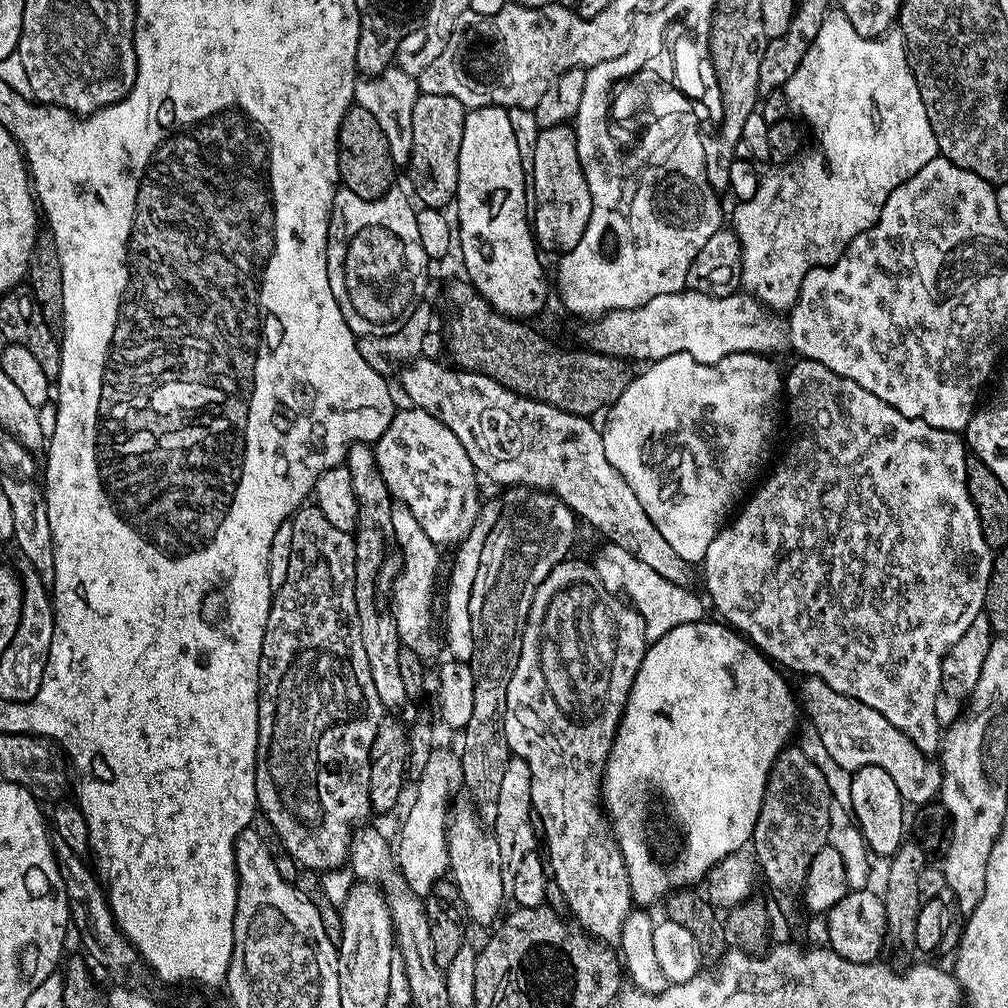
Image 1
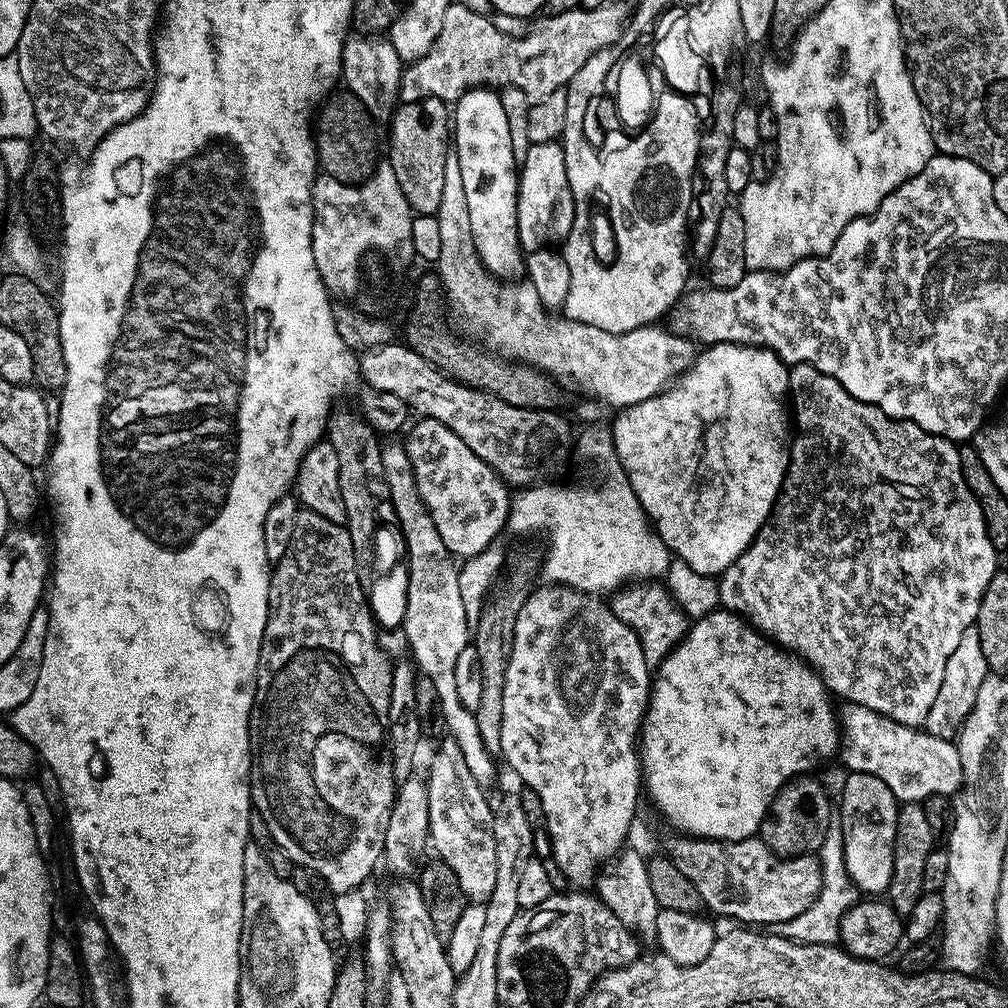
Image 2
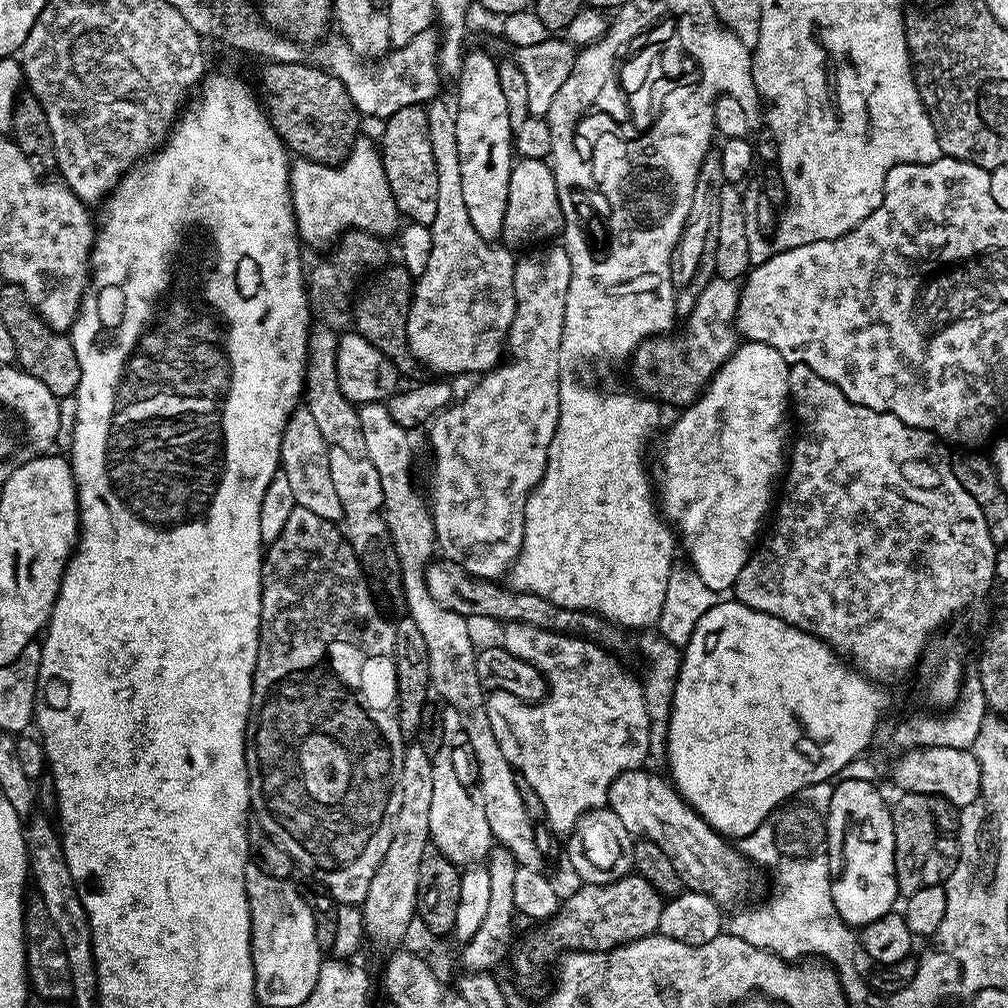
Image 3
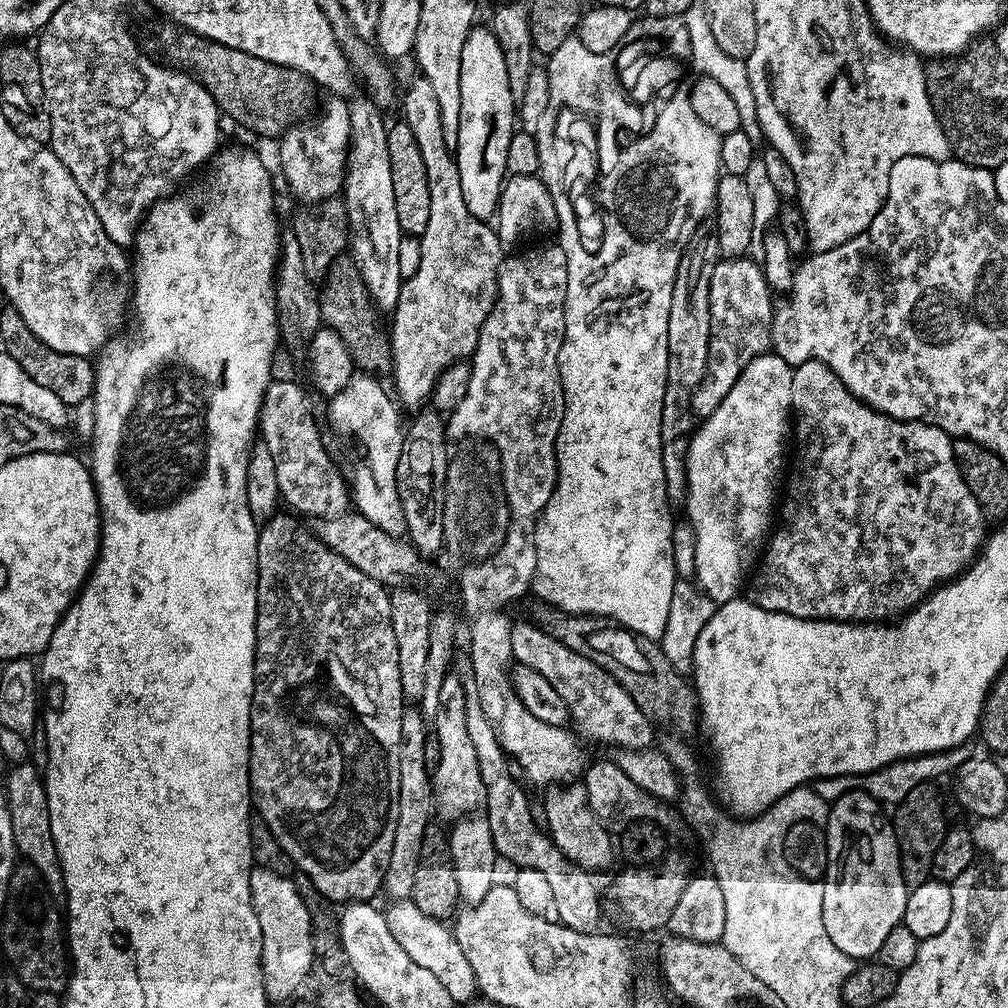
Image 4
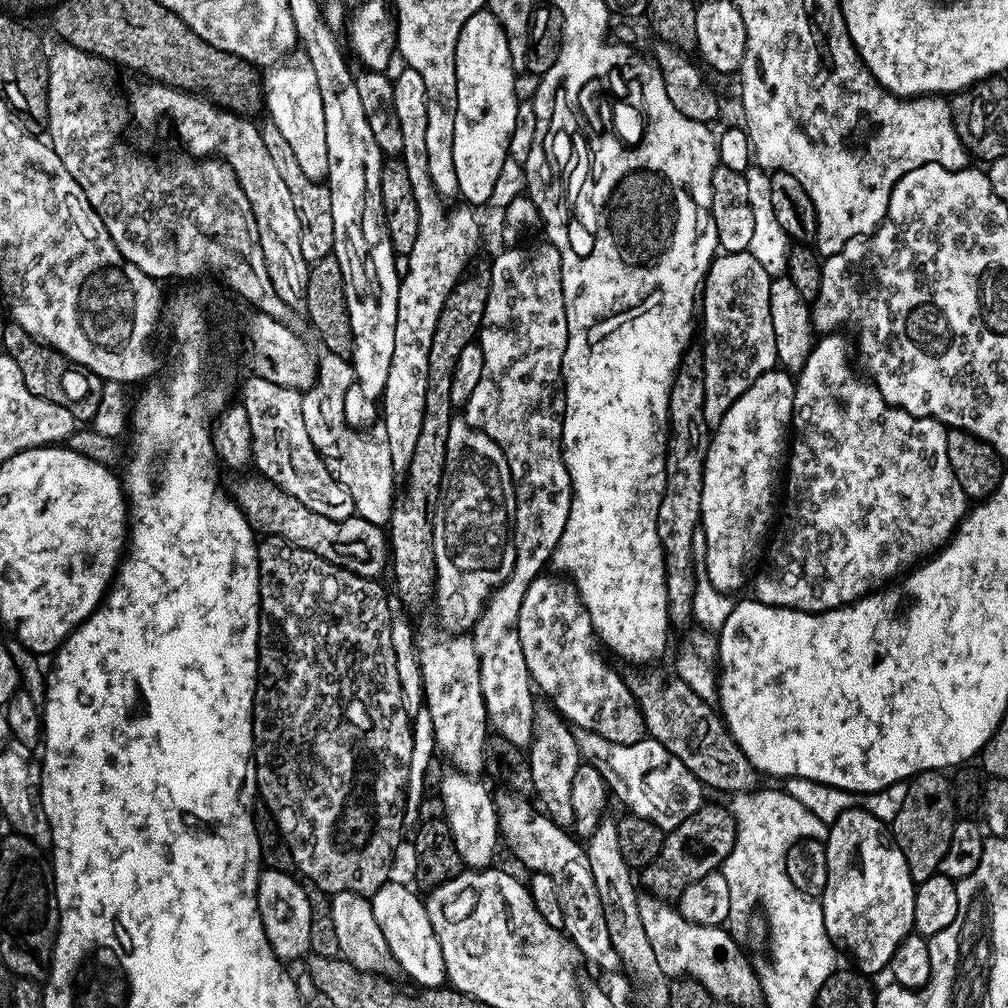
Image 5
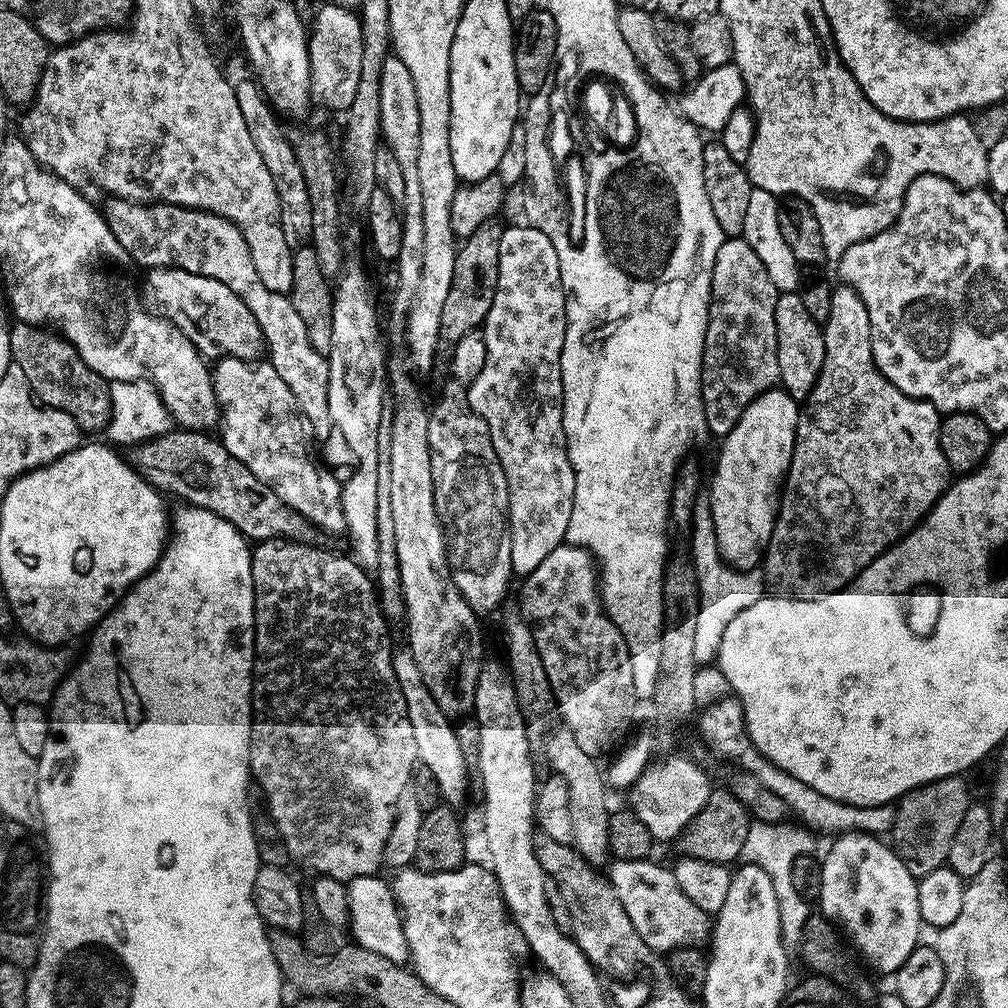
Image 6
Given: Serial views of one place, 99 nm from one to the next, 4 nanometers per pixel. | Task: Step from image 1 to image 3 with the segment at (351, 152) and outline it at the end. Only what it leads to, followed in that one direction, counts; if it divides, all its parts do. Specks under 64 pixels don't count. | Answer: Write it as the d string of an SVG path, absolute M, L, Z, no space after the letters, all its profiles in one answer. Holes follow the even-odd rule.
M265 63L260 72L260 92L258 88L262 107L289 153L319 164L343 164L352 150L352 143L361 135L362 117L346 86L342 86L334 74L315 63L304 63Z

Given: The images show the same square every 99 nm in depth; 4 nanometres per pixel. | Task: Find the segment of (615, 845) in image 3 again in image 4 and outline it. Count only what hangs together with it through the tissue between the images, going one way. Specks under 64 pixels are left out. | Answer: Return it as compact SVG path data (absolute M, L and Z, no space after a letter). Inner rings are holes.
M572 782L561 787L544 804L544 812L548 815L546 831L552 843L566 854L579 868L587 868L589 872L599 873L599 868L608 868L614 856L614 836L607 832L605 821L596 817L596 813L588 806L588 795L583 783Z

